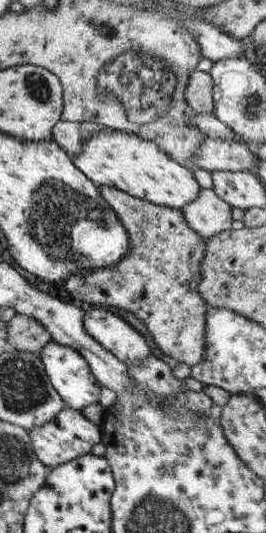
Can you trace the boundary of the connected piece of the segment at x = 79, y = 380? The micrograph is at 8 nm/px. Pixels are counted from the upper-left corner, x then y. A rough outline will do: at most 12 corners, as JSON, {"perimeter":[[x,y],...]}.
{"perimeter":[[53,341],[38,355],[55,392],[71,409],[99,402],[85,358]]}

